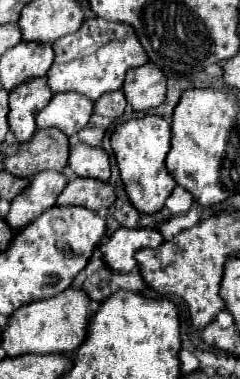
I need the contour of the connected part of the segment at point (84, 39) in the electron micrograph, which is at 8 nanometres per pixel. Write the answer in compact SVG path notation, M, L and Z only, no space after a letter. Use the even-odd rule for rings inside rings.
M87 19L79 31L57 39L53 43L55 61L47 71L49 89L53 93L59 91L75 91L89 99L99 99L103 93L117 91L123 85L125 73L133 67L141 67L149 61L143 51L135 31L125 23L111 23L105 19Z

